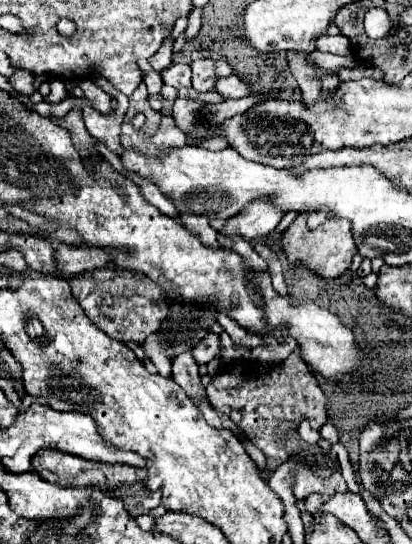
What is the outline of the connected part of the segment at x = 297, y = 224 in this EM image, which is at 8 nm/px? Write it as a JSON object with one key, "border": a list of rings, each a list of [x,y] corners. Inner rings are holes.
{"border":[[[298,215],[292,221],[292,225],[282,233],[280,251],[286,255],[290,265],[296,265],[296,267],[302,265],[312,273],[316,273],[318,277],[330,281],[340,277],[350,267],[352,257],[356,255],[356,245],[354,245],[354,237],[350,235],[350,223],[346,219],[334,217],[322,223],[318,229],[310,231],[306,227],[306,215]]]}

